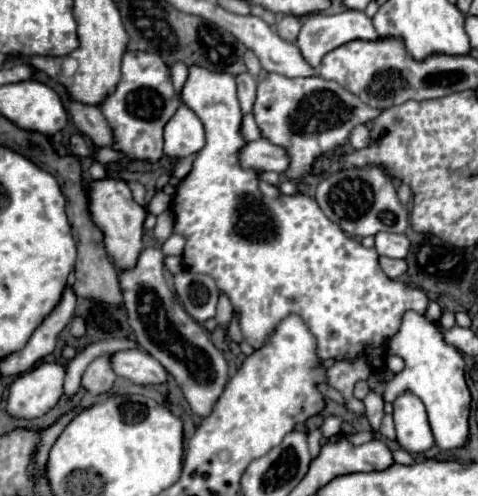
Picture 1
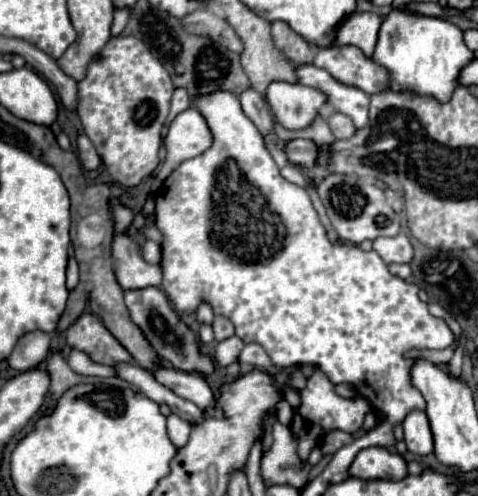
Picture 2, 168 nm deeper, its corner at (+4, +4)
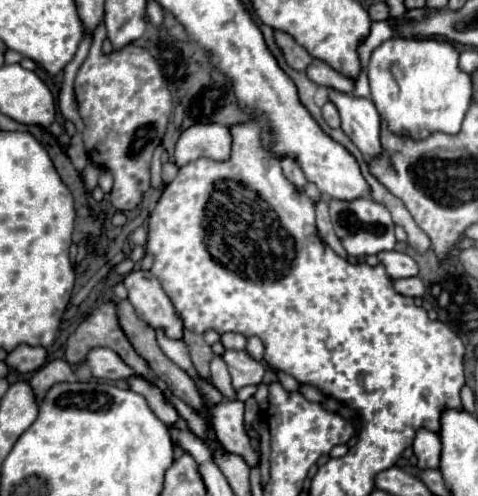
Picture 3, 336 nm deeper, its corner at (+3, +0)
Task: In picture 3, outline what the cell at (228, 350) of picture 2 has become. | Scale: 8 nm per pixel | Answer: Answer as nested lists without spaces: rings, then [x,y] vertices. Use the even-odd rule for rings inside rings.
[[[226,350],[222,354],[222,358],[228,364],[234,390],[240,390],[242,386],[248,386],[248,384],[260,384],[262,382],[266,370],[248,352],[244,352],[244,350],[240,350],[240,352],[238,350]]]

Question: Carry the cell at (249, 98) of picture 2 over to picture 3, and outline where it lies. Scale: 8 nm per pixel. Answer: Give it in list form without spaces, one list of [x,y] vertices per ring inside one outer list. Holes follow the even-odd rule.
[[[290,158],[280,160],[280,164],[282,164],[282,170],[284,170],[284,176],[286,176],[298,190],[304,190],[304,186],[306,186],[306,178],[304,178],[302,170],[300,170]]]

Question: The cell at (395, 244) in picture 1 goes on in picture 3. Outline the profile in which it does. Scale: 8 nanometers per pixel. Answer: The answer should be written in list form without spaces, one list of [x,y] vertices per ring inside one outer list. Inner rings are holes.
[[[396,250],[380,252],[378,260],[380,260],[380,264],[386,270],[386,274],[392,280],[396,280],[396,278],[410,278],[410,276],[418,274],[418,264],[414,262],[412,256],[404,254],[404,252],[396,252]]]

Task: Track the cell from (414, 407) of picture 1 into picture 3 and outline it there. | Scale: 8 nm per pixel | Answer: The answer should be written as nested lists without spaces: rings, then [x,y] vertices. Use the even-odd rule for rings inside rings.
[[[418,430],[414,440],[414,454],[418,458],[418,468],[438,468],[440,466],[440,438],[430,430]]]

